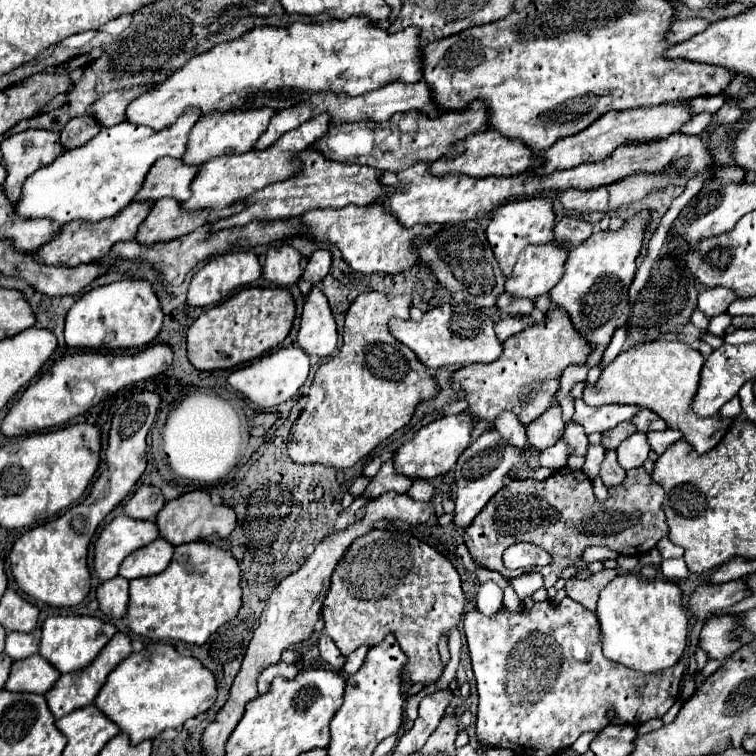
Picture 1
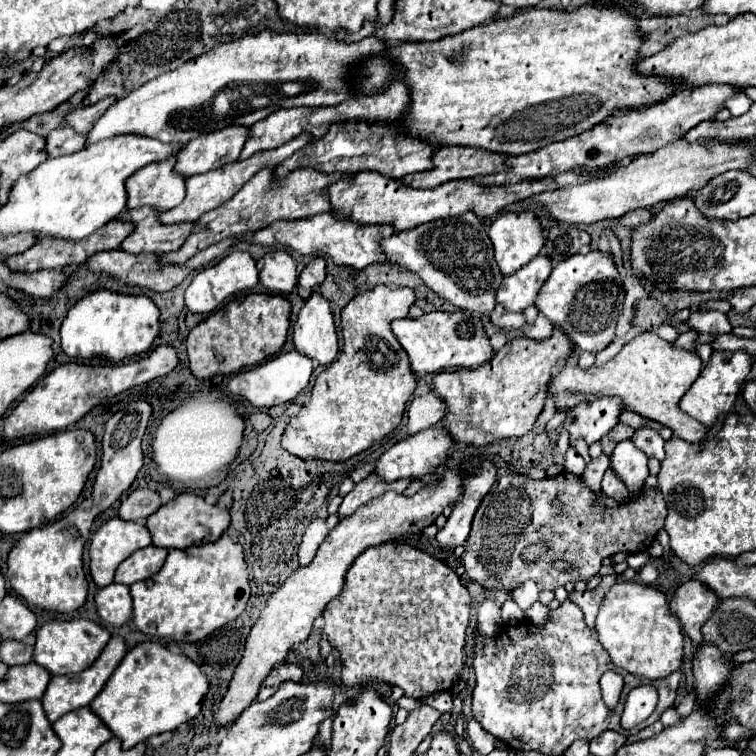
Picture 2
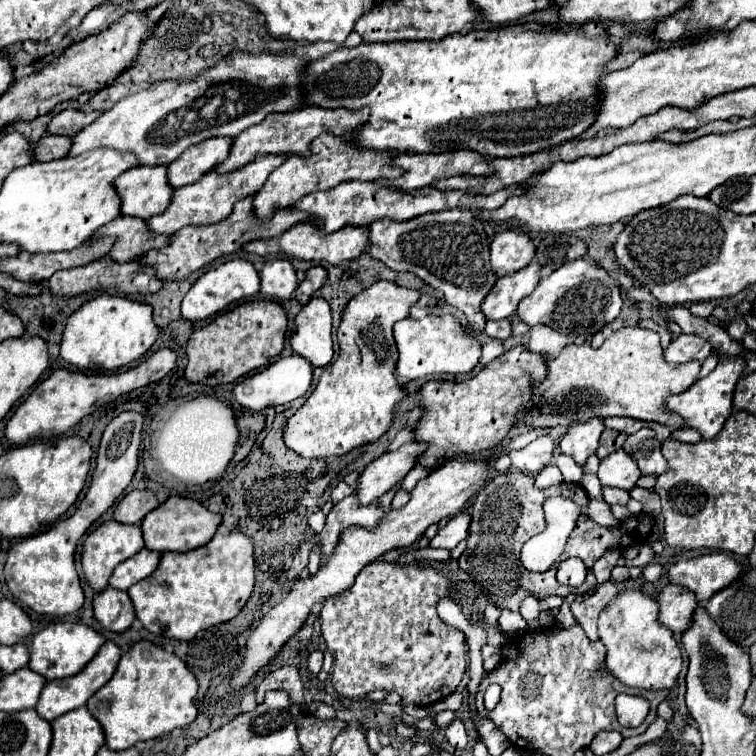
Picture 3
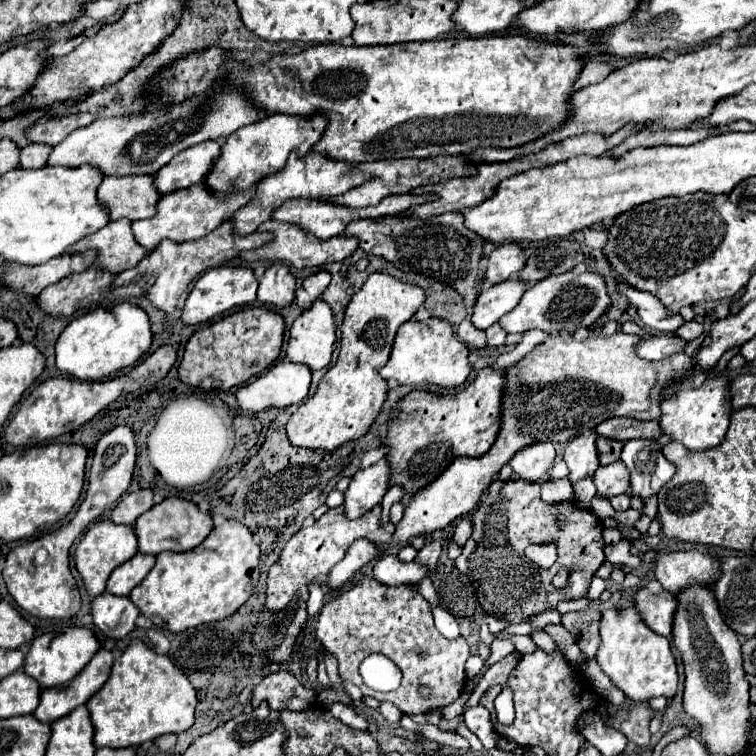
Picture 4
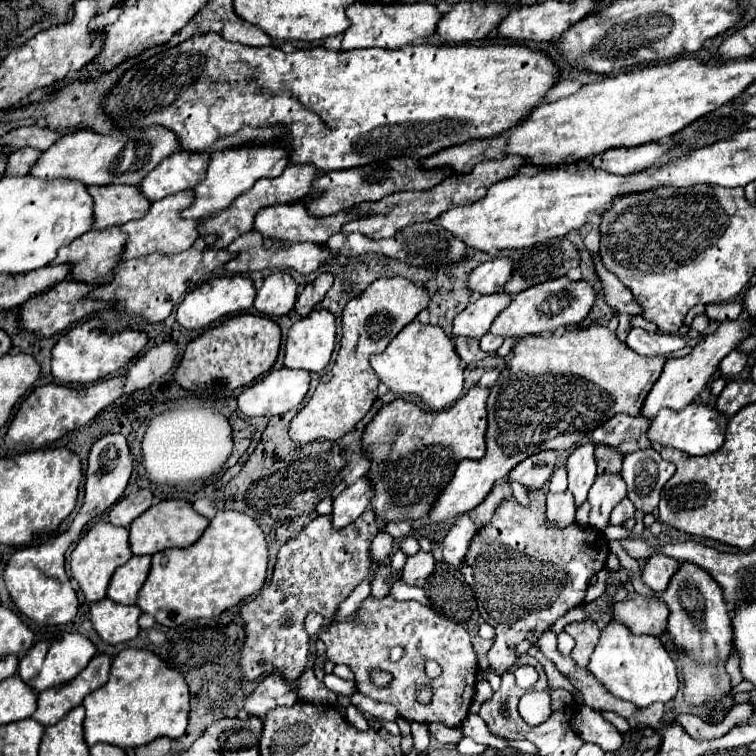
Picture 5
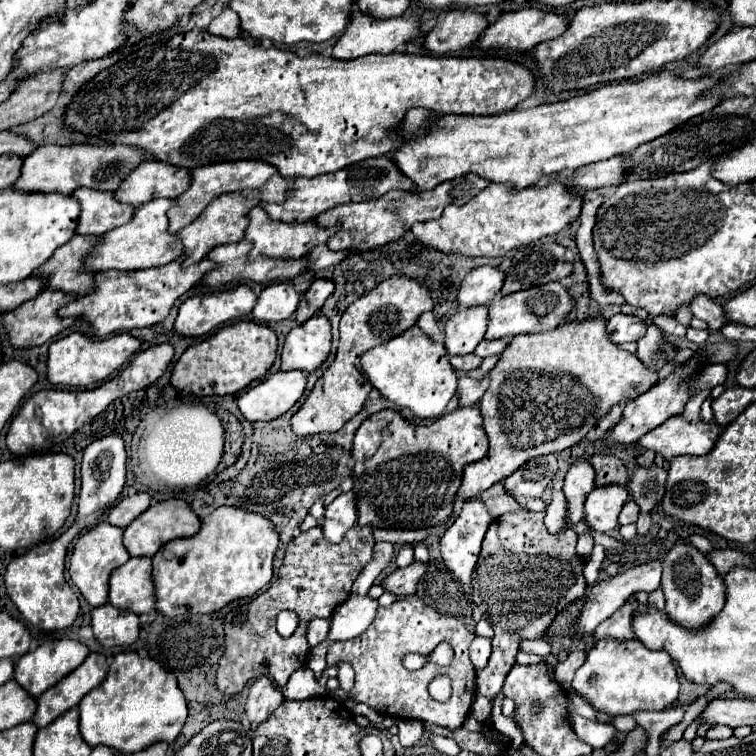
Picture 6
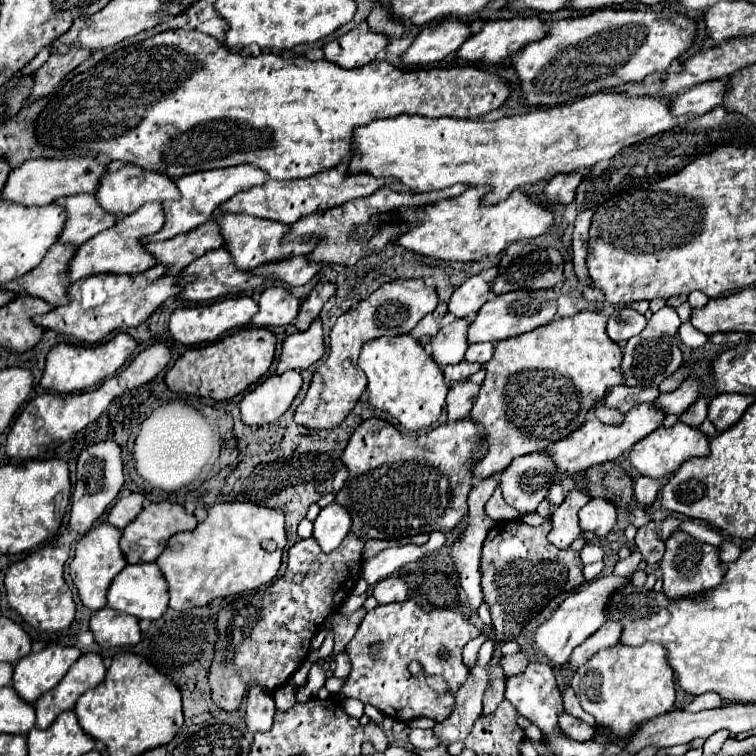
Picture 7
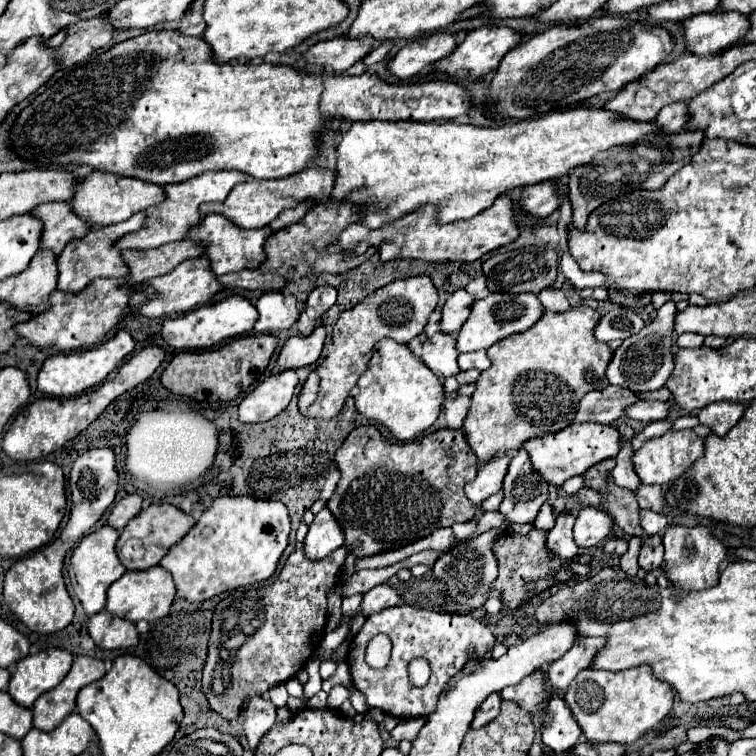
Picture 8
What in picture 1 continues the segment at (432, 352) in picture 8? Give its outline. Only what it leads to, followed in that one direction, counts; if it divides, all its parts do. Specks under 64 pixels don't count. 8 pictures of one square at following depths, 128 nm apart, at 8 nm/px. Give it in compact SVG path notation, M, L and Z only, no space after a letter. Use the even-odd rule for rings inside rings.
M558 244L526 246L506 282L506 292L522 298L538 298L554 288L564 272L568 254Z

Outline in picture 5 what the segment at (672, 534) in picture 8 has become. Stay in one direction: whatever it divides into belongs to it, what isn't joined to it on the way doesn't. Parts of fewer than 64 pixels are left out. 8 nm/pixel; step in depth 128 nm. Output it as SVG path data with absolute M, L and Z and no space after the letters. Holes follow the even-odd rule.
M684 562L680 570L672 576L666 592L662 592L664 602L670 608L668 616L668 636L672 644L682 652L680 664L684 672L684 700L688 706L708 706L728 696L732 690L730 676L724 670L728 656L734 650L734 640L730 632L730 616L724 604L722 590L696 564Z

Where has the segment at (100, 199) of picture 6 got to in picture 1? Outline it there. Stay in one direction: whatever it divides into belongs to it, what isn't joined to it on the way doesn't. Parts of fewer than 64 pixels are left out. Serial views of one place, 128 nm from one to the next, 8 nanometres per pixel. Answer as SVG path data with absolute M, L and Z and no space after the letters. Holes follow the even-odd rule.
M160 158L150 168L134 200L158 200L164 196L172 196L180 202L186 202L190 198L190 184L196 174L198 168L182 164L180 158Z

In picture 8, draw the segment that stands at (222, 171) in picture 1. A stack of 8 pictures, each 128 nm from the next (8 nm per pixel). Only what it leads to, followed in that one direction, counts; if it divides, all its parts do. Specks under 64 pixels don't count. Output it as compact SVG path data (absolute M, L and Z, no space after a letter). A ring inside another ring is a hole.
M138 212L130 220L124 220L122 224L112 224L110 228L92 228L82 240L72 240L64 248L64 252L58 256L58 270L60 270L58 290L80 292L96 278L122 278L122 276L128 276L126 262L122 260L122 254L114 244L122 236L138 232L140 228L144 228L144 218L146 218L146 212Z

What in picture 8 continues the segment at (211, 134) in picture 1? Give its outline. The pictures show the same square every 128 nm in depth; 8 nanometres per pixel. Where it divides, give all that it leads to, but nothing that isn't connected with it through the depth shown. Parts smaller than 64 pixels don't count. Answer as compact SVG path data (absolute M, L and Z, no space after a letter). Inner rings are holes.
M92 172L86 178L80 180L80 186L76 188L74 198L70 204L74 206L74 212L88 220L94 226L108 226L116 222L128 220L132 214L146 210L154 204L160 204L164 200L164 188L158 184L150 184L144 180L134 180L128 176L118 176L118 174L108 174L108 172Z

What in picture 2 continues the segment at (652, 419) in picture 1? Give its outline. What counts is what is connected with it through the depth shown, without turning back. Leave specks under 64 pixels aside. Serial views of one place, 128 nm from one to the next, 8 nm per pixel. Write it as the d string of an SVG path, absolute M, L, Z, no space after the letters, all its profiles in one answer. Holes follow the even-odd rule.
M630 410L622 412L620 422L624 422L624 424L632 426L634 430L640 430L640 428L654 428L654 430L658 430L658 432L662 432L662 430L664 430L664 426L662 426L662 424L658 424L658 422L654 422L654 420L646 420L644 416L640 416L640 414L636 414L636 412L630 412Z

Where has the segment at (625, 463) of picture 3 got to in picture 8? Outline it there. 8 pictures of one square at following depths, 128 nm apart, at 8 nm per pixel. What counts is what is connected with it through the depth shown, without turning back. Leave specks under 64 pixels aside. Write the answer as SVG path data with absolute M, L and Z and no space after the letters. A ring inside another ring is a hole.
M584 506L574 524L574 540L580 548L598 546L612 530L612 518L608 512L596 506Z

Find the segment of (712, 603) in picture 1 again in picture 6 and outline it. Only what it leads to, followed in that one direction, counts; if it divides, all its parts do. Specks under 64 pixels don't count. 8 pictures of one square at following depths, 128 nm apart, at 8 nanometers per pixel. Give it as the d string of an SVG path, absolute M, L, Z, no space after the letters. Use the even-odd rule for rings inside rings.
M626 602L618 612L614 612L608 620L604 620L596 630L596 640L612 636L616 640L630 640L634 638L634 630L630 628L630 620L634 616L636 602Z

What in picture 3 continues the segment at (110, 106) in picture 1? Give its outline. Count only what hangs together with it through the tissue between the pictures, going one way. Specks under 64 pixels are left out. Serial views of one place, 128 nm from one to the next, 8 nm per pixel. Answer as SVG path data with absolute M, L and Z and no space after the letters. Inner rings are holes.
M64 110L60 114L56 114L52 118L52 122L48 124L48 132L46 134L62 134L62 136L76 136L84 126L92 124L96 118L100 116L100 112L82 112L82 110Z

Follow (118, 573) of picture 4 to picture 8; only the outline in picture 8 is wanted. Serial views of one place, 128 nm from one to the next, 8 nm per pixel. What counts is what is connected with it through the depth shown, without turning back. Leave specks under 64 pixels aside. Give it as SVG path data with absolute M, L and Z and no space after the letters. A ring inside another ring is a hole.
M154 566L150 570L136 570L136 572L126 572L120 580L116 580L108 588L108 604L106 610L114 616L138 622L138 620L160 620L170 612L170 606L174 602L176 590L172 576L162 568Z

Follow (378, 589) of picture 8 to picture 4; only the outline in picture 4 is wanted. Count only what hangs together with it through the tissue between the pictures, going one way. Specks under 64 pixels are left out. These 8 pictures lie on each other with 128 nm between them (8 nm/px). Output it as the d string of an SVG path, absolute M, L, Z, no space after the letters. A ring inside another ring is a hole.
M432 540L432 542L428 542L428 544L418 552L416 562L428 564L430 570L434 570L434 568L436 568L436 562L438 562L438 556L440 556L440 552L442 552L442 548L444 548L444 540ZM424 578L424 580L418 584L418 590L422 592L422 596L424 596L432 606L440 606L438 592L436 592L436 588L434 588L434 584L432 584L430 578Z

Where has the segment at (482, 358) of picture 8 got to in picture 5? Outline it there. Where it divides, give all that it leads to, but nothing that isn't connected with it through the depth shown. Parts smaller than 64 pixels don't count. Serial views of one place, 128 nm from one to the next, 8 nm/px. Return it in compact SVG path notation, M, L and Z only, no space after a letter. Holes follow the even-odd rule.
M486 332L482 338L480 338L480 348L484 350L484 352L488 352L488 354L492 354L492 352L496 352L500 346L502 346L502 338L500 336L494 336L494 334L490 334L490 332Z

